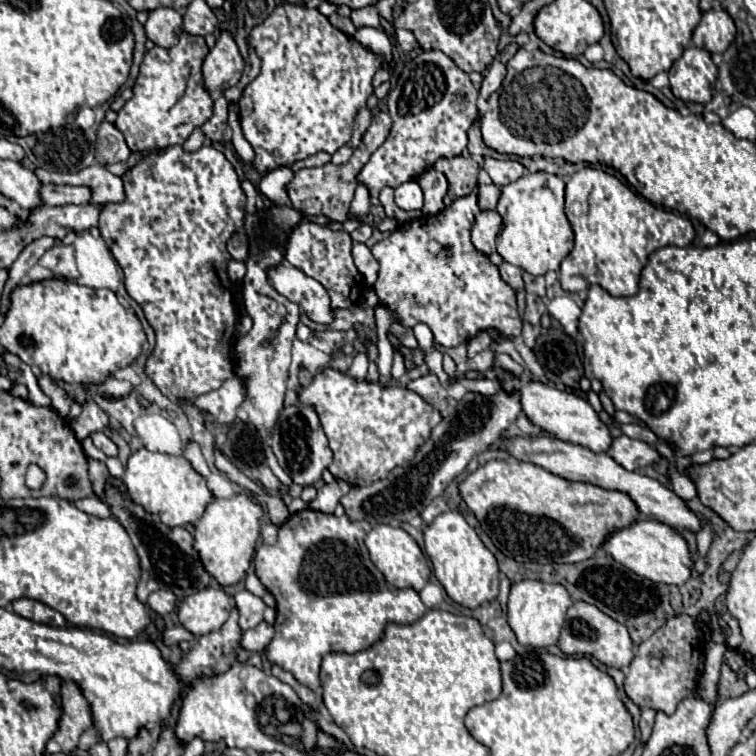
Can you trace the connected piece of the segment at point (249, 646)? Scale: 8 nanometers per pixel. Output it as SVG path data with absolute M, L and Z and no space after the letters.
M260 622L258 626L254 626L254 628L250 628L250 630L246 630L242 634L242 642L240 644L246 650L262 652L270 644L272 638L274 638L274 626L268 624L268 622Z

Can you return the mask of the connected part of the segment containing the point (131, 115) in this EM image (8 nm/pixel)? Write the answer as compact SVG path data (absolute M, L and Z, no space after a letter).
M182 32L180 42L172 48L154 46L146 52L132 88L134 96L124 104L116 120L116 128L124 134L132 152L152 152L184 144L192 130L212 116L212 96L202 80L202 60L206 54L208 46L204 38L188 32Z

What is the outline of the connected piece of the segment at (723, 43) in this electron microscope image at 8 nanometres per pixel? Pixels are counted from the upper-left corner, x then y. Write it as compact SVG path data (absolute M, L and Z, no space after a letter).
M708 10L704 12L700 24L694 30L692 42L698 48L708 52L724 52L736 36L734 20L726 10Z

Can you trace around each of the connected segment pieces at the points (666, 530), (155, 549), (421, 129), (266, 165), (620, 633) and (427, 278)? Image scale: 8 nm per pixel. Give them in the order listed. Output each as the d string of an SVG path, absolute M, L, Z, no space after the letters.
M638 520L624 530L616 530L606 538L602 550L606 550L622 566L652 582L682 586L694 568L694 556L688 548L688 542L672 526L656 520Z
M108 476L104 492L98 494L96 498L104 502L110 508L112 518L116 518L124 526L124 530L130 534L132 544L140 556L140 566L142 566L142 578L138 584L140 600L146 600L150 592L160 588L172 590L178 598L186 598L198 590L216 586L214 578L204 570L204 566L200 566L200 556L196 554L194 538L184 526L170 528L164 522L160 522L158 514L146 512L140 504L132 502L132 498L128 498L128 492L112 476Z
M424 50L418 54L404 66L396 86L386 96L392 130L386 142L358 172L358 182L368 188L370 196L378 196L384 186L398 188L404 182L416 180L438 158L460 156L468 144L468 128L480 116L476 98L478 90L468 74L446 54L440 54L440 50Z
M278 4L276 10L252 30L250 44L262 60L262 70L246 86L238 106L242 114L240 126L244 138L256 152L254 168L260 174L280 166L292 166L296 160L304 160L316 152L334 154L340 146L350 142L356 112L366 106L368 96L374 92L372 76L384 68L384 56L348 38L318 10L306 10L300 4Z
M574 602L568 610L566 622L562 626L562 634L558 640L558 646L564 654L590 654L598 658L602 664L612 666L612 668L624 668L632 662L634 658L634 644L630 640L630 634L626 626L616 622L614 618L606 616L600 608L588 604L588 602Z
M468 194L454 200L440 214L404 222L372 248L374 258L380 262L378 280L374 284L380 304L384 304L402 326L412 328L416 322L426 324L434 332L434 342L444 348L456 348L488 328L500 330L502 336L520 336L522 332L522 322L516 310L516 292L500 278L498 268L470 242L470 228L476 214L476 196Z

